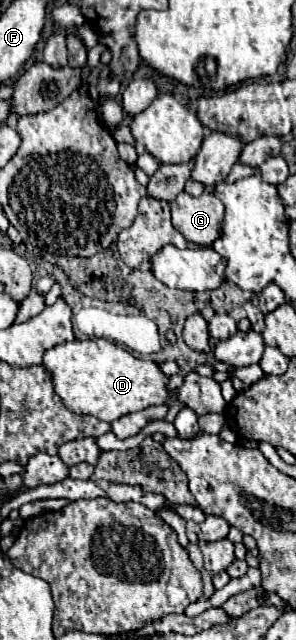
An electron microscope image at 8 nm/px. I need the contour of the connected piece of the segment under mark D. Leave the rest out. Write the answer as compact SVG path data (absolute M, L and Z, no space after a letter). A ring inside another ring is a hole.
M85 339L55 345L43 355L43 365L53 377L55 393L73 413L93 415L111 423L127 413L143 411L149 405L163 405L169 399L169 377L151 359L139 359L109 339Z

